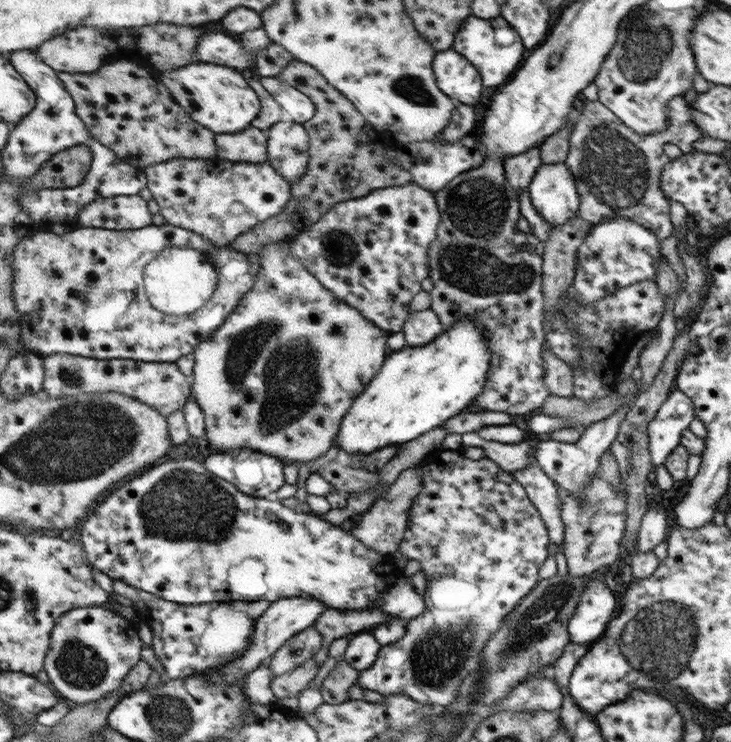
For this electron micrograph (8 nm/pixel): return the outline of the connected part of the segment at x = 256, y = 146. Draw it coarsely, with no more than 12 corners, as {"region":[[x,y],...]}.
{"region":[[266,130],[219,134],[216,156],[267,162]]}

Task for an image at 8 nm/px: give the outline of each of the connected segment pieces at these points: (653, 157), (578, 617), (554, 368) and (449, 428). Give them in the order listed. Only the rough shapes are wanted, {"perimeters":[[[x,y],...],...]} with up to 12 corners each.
{"perimeters":[[[682,95],[667,129],[642,135],[600,101],[580,101],[564,162],[579,218],[629,218],[673,233],[660,188],[704,136]],[[590,579],[567,624],[570,641],[588,647],[607,631],[616,598]],[[543,350],[548,393],[574,396],[574,369]],[[504,412],[461,413],[445,424],[447,433],[463,434],[485,426],[514,423]]]}

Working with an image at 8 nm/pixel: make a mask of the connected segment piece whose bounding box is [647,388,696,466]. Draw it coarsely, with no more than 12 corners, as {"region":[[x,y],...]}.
{"region":[[674,388],[647,427],[654,466],[670,458],[695,418]]}

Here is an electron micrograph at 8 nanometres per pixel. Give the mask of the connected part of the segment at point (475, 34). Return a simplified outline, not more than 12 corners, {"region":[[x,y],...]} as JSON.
{"region":[[471,15],[452,49],[467,57],[491,88],[527,55],[501,15]]}

